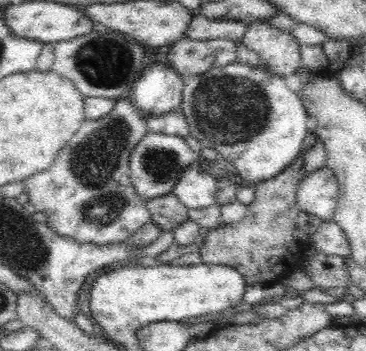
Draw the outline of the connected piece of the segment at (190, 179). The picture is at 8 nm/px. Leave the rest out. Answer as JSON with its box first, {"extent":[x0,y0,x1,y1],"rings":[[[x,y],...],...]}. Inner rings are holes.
{"extent":[171,162,217,209],"rings":[[[192,162],[180,172],[171,191],[187,209],[200,209],[217,203],[216,177]]]}

